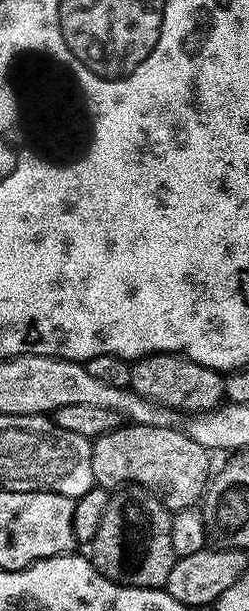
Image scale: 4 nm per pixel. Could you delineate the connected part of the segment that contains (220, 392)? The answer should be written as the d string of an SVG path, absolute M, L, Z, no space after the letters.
M151 353L132 362L130 389L159 406L192 415L216 409L225 397L224 376L216 369L176 353Z

